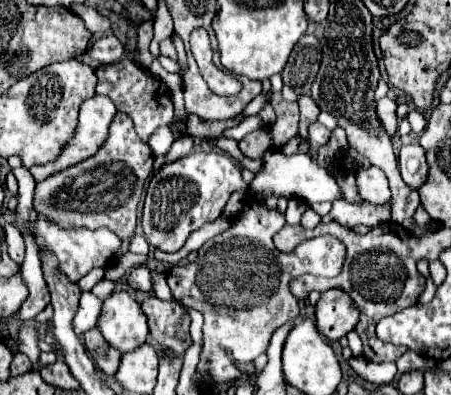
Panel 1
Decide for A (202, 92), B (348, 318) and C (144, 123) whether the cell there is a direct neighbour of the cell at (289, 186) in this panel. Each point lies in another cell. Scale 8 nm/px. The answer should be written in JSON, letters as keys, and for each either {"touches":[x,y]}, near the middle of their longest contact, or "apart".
{"A":"apart","B":"apart","C":"apart"}

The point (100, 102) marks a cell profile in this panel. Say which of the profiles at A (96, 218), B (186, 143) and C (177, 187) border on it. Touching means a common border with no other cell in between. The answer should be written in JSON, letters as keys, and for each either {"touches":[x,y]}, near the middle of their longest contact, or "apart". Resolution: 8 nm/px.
{"A":{"touches":[87,157]},"B":"apart","C":"apart"}

